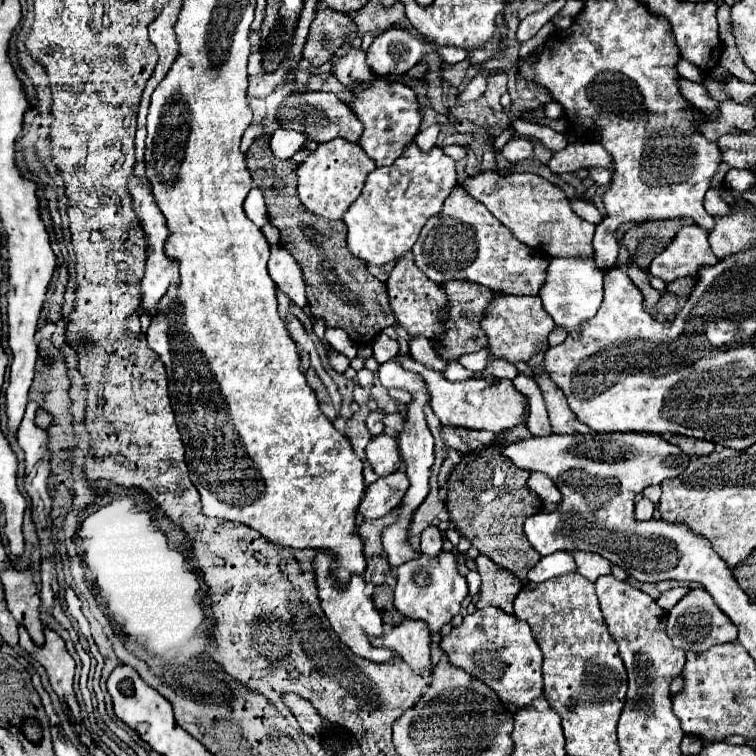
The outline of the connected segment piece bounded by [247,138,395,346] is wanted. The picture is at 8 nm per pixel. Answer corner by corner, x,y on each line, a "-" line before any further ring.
259,138
253,142
247,152
247,170
251,172
253,186
265,196
269,222
281,232
279,246
285,248
303,270
311,314
321,318
327,328
345,330
355,346
369,346
383,328
395,324
395,314
389,306
385,284
373,278
367,266
349,252
345,244
345,224
331,224
321,216
311,216
311,212
297,202
295,166
289,160
277,160
267,140

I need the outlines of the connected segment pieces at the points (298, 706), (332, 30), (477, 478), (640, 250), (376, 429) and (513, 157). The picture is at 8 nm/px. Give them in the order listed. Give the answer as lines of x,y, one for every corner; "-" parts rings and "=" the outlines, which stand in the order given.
285,692
281,698
283,698
285,706
291,708
291,712
295,714
295,718
297,718
297,722
299,722
299,726
305,734
313,736
313,734
319,732
321,716
317,714
317,710
313,708
313,704
309,700
305,700
305,698
301,698
293,692
=
319,6
315,10
315,18
309,28
307,44
303,48
303,58
309,60
313,66
321,66
333,58
335,50
347,42
349,34
355,32
353,20
331,8
=
487,448
479,454
463,454
461,464
451,472
447,482
447,510
449,520
455,524
457,532
465,536
483,556
491,558
503,570
515,574
523,584
527,572
541,560
541,554
535,552
535,548
531,548
523,532
523,522
543,508
541,500
527,488
527,478
529,472
517,470
511,462
503,460
503,456
499,456
499,448
=
689,218
675,220
647,220
625,232
623,244
629,250
629,258
639,264
639,268
647,270
651,260
667,248
667,244
675,238
679,228
693,224
=
371,412
371,414
367,416
367,430
369,430
371,436
379,436
379,434
383,432
383,428
385,428
383,422
381,422
383,414
385,414
385,412
=
511,138
511,140
501,148
501,154
503,154
505,160
511,162
511,164
517,164
517,162
522,162
533,154
533,144
531,144
531,140
527,140
527,138

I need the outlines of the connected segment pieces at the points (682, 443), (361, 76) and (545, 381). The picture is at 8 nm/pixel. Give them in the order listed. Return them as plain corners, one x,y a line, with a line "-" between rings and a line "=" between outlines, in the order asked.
669,436
667,438
671,444
679,446
685,454
689,456
703,456
703,454
711,454
715,450
715,444
707,442
707,440
697,440
697,438
685,438
685,436
=
349,46
347,54
335,64
333,74
349,90
353,88
355,82
371,82
375,78
371,68
365,62
365,50
363,48
353,48
353,46
=
539,374
537,376
537,384
541,386
541,392
545,396
547,402
547,410
549,410
549,420
553,426
553,432
567,432
567,434
575,434
575,430
571,428
571,420
575,418
571,408
567,406
565,396
561,394
561,390
557,390
557,386
549,380
547,374

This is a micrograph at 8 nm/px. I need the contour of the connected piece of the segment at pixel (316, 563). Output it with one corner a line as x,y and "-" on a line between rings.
319,552
313,560
313,570
315,570
315,580
317,580
317,594
319,594
319,600
321,600
321,608
323,608
325,616
329,618
329,622
331,622
331,628
337,632
341,642
353,654
357,654
361,658
367,658
371,662
389,662
393,658
391,652
387,652
383,648
373,648
369,644
369,636
381,636
383,634
383,622
381,622
381,616
379,616
377,608
373,606
371,596
367,596
367,592
365,592
363,576
353,576
347,590
339,592
335,588
335,584
331,584
329,564
331,564
331,556
327,552

